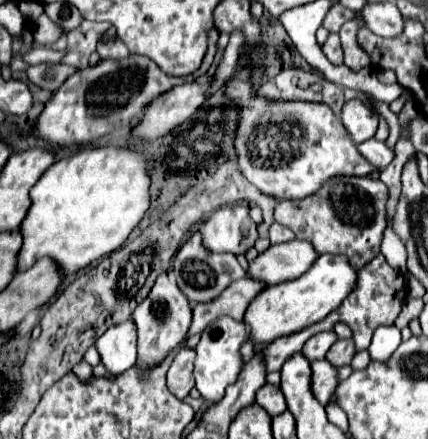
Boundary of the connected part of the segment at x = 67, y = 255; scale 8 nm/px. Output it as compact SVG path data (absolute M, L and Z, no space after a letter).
M88 146L60 162L54 162L30 190L30 200L32 204L28 208L28 214L20 224L22 248L16 256L16 270L24 272L36 260L48 256L56 262L60 274L68 276L86 268L94 260L118 250L128 238L128 234L142 220L144 212L150 206L146 162L134 150L114 146Z

